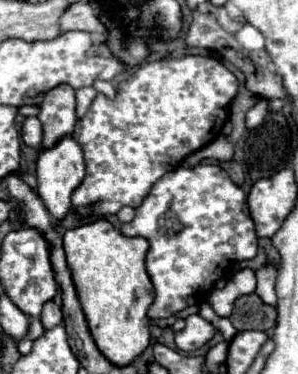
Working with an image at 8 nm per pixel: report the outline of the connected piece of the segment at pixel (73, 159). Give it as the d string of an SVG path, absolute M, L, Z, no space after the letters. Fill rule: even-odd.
M73 137L59 139L53 147L41 149L37 155L37 193L43 199L43 205L55 219L63 219L71 207L71 193L85 177L85 161L83 149Z

